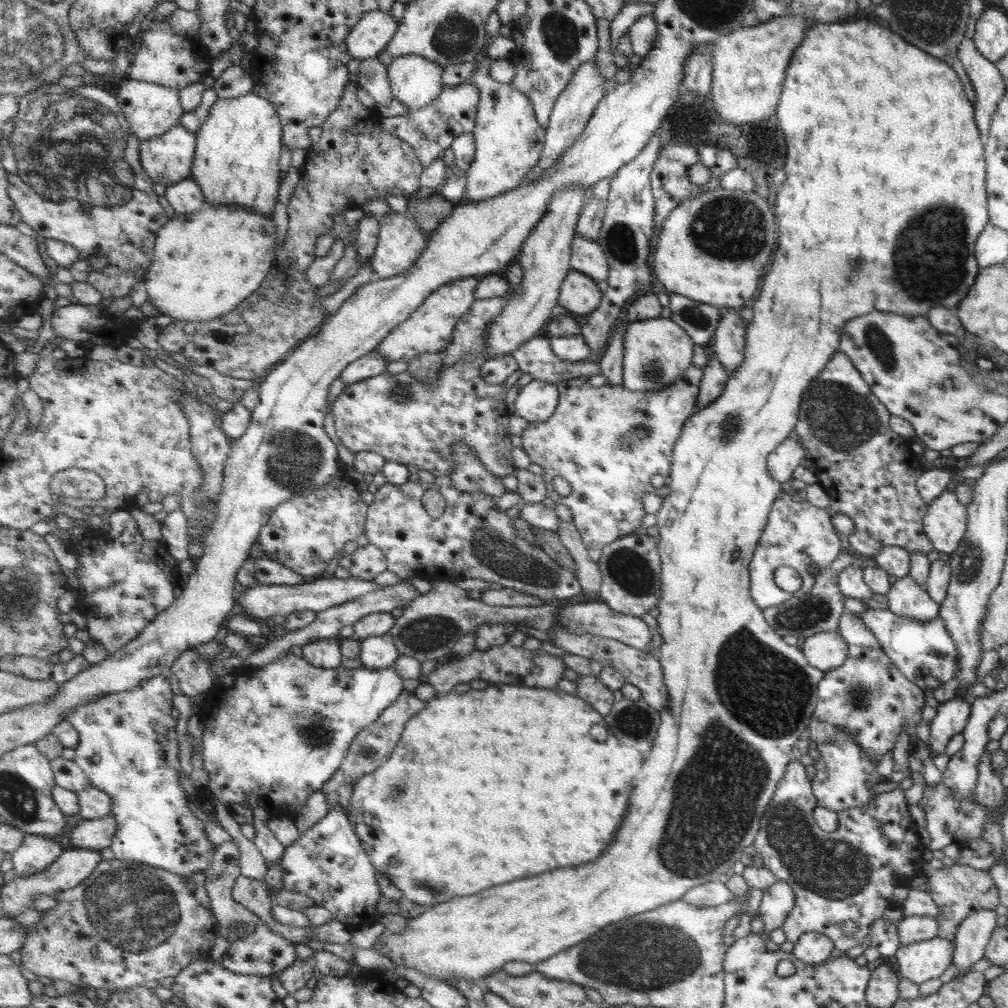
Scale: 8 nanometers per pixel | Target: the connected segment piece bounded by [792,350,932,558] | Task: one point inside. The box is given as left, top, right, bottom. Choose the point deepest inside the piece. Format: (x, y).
(869, 474)

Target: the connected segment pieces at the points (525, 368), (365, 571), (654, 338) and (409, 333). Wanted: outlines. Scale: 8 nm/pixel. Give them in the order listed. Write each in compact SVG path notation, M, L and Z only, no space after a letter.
M537 334L523 343L523 346L512 355L517 359L521 372L529 373L537 380L547 381L557 386L567 379L601 374L597 359L581 362L561 360L553 352L550 338L542 334Z
M371 543L352 554L341 554L338 564L346 568L353 579L361 581L371 581L377 574L388 570L386 554Z
M669 317L631 321L627 332L623 334L623 341L625 341L623 385L632 391L659 391L671 387L677 379L683 378L683 373L693 364L695 344L691 340L690 333Z
M465 277L457 279L439 287L431 293L427 300L411 315L411 319L403 322L397 329L391 332L378 348L390 361L400 360L411 362L417 355L431 353L438 357L438 354L452 344L455 329L467 312L471 310L475 300L475 291L478 290L479 278Z

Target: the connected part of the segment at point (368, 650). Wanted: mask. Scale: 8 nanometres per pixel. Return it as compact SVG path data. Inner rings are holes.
M390 633L362 640L360 660L367 668L394 667L401 654Z

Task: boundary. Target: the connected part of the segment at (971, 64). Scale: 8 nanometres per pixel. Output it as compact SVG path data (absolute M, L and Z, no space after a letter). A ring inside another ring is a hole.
M964 37L957 48L956 58L975 91L974 121L978 130L979 141L985 143L989 131L989 119L995 106L1005 92L1001 74L995 64L977 52L973 41Z

